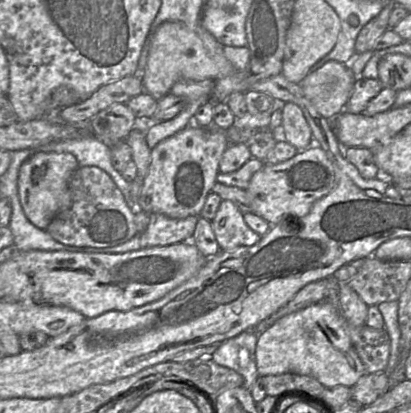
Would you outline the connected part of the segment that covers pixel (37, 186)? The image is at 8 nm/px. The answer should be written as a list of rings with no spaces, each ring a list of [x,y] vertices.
[[[37,152],[19,168],[17,188],[27,219],[37,228],[46,230],[52,219],[71,205],[69,180],[79,165],[74,155],[63,152]]]

